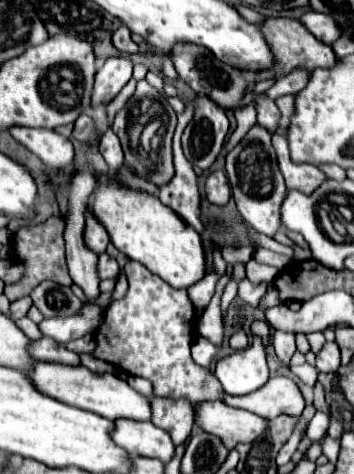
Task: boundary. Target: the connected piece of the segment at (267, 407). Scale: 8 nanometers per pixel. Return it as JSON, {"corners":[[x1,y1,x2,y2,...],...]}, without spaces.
{"corners":[[286,376,270,378,266,386,254,390,254,394,244,394,244,396,230,396,222,394,222,400,228,406,234,408,244,408,260,418,276,418,280,414,288,416,300,416,304,410,304,398,294,384,294,380]]}

